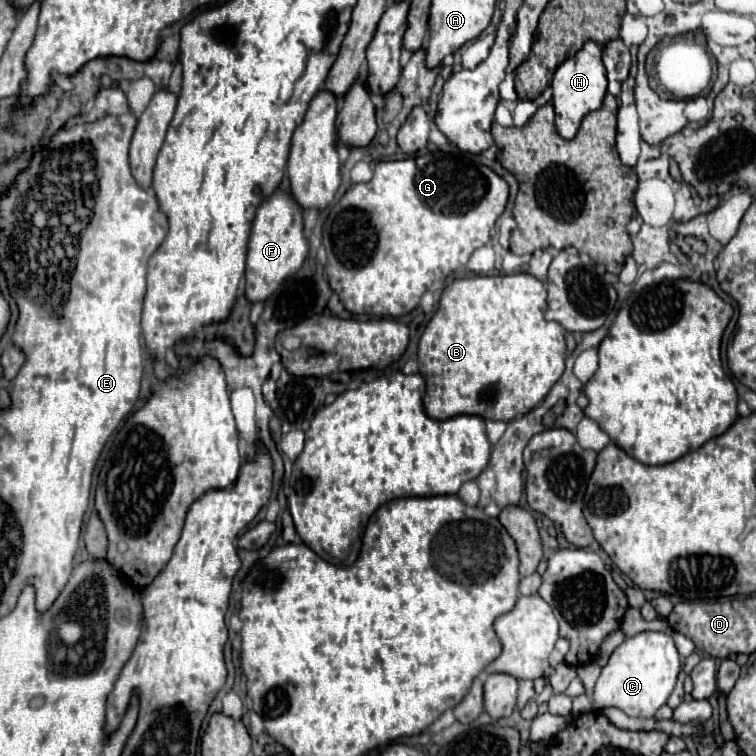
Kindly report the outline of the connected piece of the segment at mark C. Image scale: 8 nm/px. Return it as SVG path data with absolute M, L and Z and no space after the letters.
M647 630L631 638L625 638L625 642L613 650L607 666L601 670L601 676L595 682L591 698L593 708L601 712L605 708L615 706L623 710L627 716L651 718L673 692L679 670L681 670L681 656L671 636Z

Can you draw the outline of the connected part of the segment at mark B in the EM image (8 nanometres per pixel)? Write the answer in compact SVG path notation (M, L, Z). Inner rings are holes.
M525 272L509 274L509 276L469 276L469 278L453 280L443 290L439 308L433 314L433 318L429 320L423 336L419 338L419 372L423 374L423 378L427 382L427 392L423 396L423 406L425 406L427 416L435 418L435 420L449 420L453 416L471 414L471 416L481 416L487 420L509 422L509 420L533 410L547 396L547 390L551 390L551 386L561 378L561 374L565 370L565 350L567 348L565 348L563 328L557 322L547 322L545 310L547 310L547 290L545 290L543 282L539 282L535 276L525 274Z

